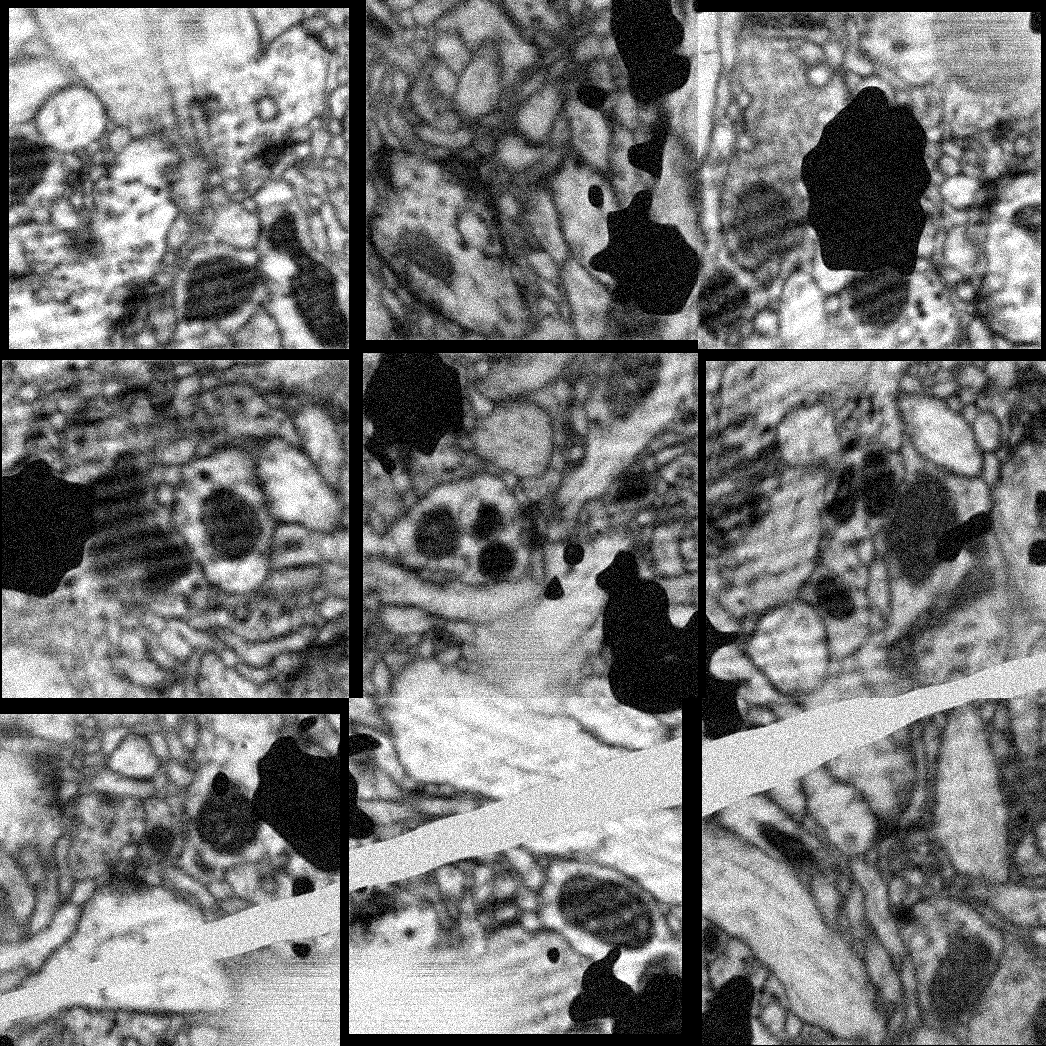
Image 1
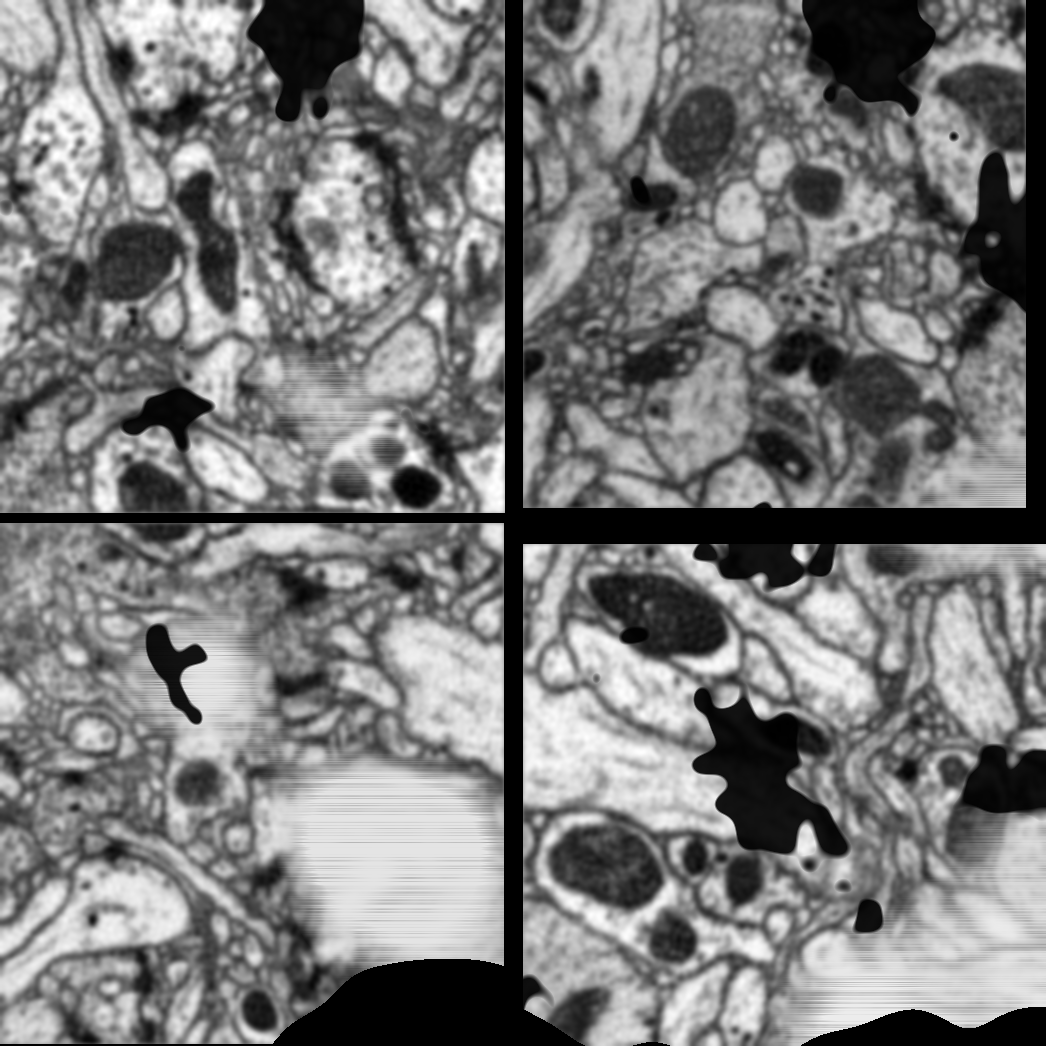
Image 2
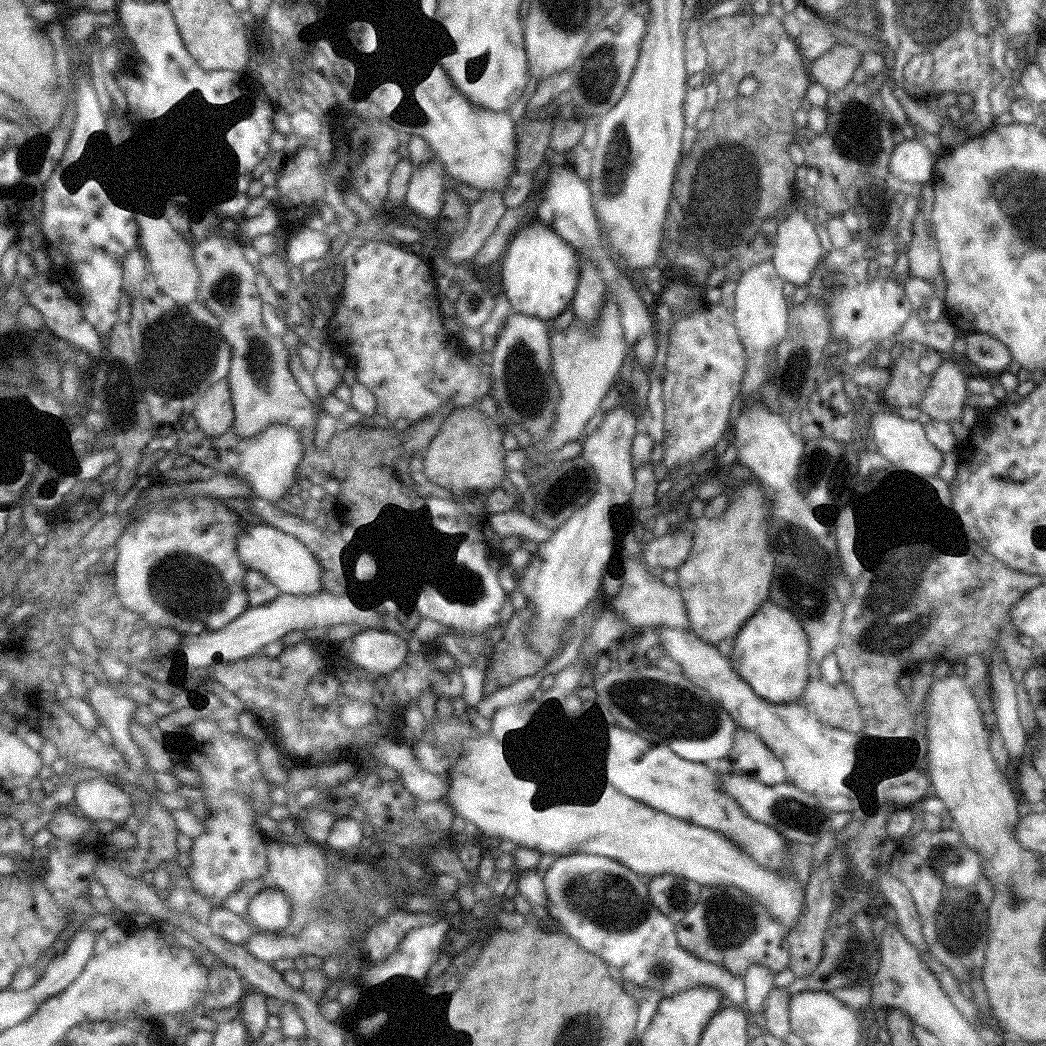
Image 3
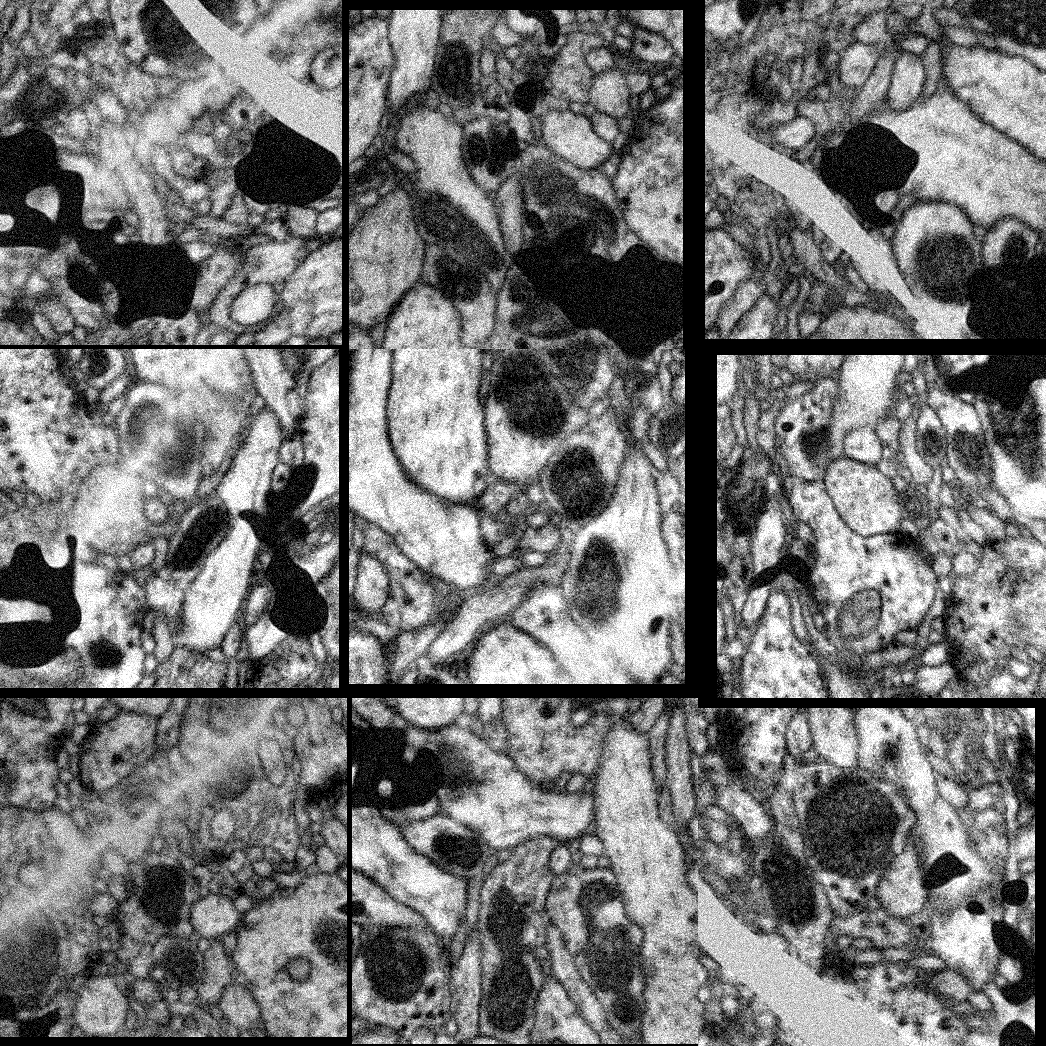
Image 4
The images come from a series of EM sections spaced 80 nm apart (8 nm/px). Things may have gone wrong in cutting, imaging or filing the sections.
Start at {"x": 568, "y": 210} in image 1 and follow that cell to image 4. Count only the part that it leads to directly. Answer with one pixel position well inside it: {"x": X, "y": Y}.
{"x": 516, "y": 678}

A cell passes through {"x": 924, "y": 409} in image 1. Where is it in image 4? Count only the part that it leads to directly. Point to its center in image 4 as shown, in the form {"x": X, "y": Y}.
{"x": 570, "y": 134}

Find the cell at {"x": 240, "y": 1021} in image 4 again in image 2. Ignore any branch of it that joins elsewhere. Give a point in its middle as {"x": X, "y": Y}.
{"x": 897, "y": 144}

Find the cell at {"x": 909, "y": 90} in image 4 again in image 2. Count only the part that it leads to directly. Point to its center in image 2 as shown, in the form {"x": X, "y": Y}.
{"x": 660, "y": 694}

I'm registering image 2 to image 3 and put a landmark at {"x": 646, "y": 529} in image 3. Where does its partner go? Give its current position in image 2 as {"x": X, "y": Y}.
{"x": 601, "y": 390}

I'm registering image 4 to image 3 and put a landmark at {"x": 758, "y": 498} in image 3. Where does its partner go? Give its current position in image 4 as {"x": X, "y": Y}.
{"x": 412, "y": 178}

